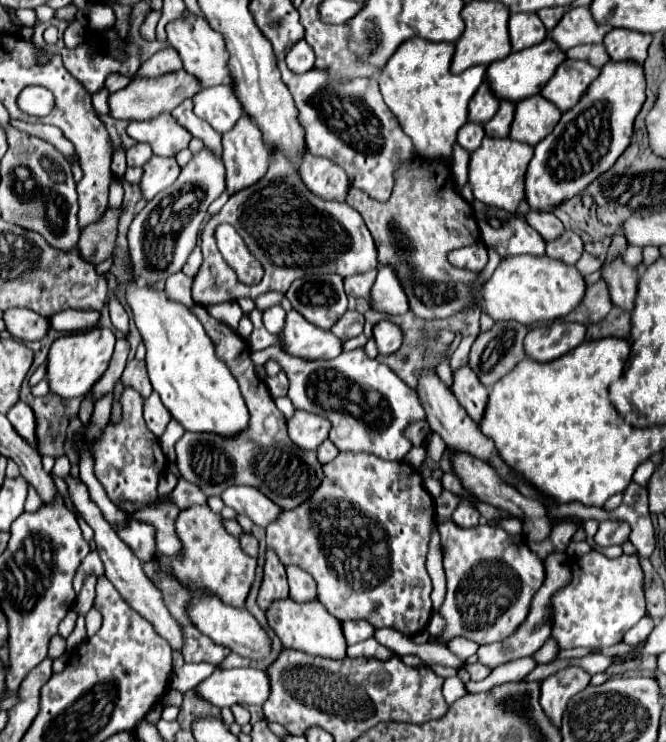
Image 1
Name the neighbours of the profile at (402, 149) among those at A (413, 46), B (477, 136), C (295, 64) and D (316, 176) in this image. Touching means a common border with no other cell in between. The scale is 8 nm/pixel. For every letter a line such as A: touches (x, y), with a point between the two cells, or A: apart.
A: touches (395, 116)
B: apart
C: touches (292, 73)
D: touches (332, 162)

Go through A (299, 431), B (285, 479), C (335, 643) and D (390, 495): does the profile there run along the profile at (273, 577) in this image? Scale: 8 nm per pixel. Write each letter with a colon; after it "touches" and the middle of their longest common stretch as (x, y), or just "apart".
A: apart
B: apart
C: touches (275, 600)
D: touches (277, 555)

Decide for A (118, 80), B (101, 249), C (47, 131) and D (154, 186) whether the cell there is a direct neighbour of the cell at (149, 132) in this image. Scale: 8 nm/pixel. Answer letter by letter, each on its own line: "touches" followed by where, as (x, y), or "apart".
A: apart
B: apart
C: apart
D: touches (163, 156)

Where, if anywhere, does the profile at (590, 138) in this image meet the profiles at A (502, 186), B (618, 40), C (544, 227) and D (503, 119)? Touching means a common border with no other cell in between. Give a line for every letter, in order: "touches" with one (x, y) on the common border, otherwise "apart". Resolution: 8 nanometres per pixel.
A: touches (526, 171)
B: touches (626, 60)
C: touches (541, 210)
D: apart

